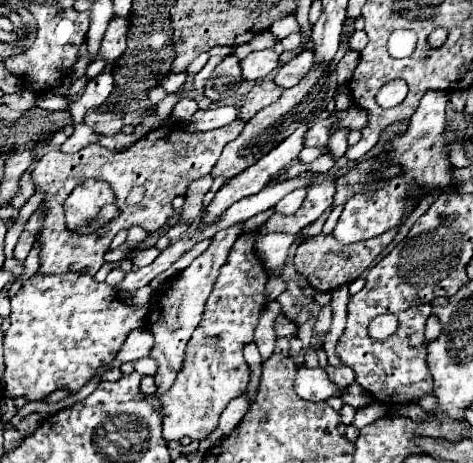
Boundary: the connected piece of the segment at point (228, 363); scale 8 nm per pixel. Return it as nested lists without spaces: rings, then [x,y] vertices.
[[[260,229],[258,233],[240,235],[240,239],[234,243],[226,259],[228,263],[222,265],[214,289],[206,301],[204,317],[198,323],[192,339],[188,341],[184,365],[172,389],[164,397],[160,397],[160,403],[164,407],[162,435],[168,441],[178,441],[184,435],[194,441],[206,439],[218,427],[218,419],[226,403],[234,395],[244,391],[250,381],[250,369],[242,357],[242,349],[252,341],[254,327],[258,325],[260,311],[266,303],[264,283],[268,279],[268,273],[254,249],[256,239],[264,233],[266,231]]]

